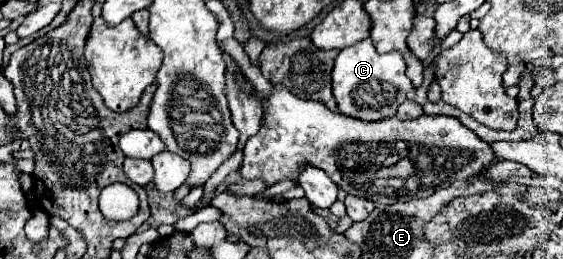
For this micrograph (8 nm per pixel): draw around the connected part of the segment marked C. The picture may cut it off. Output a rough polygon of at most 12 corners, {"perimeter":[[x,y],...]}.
{"perimeter":[[366,38],[340,50],[332,90],[342,114],[394,116],[414,86],[402,54]]}

